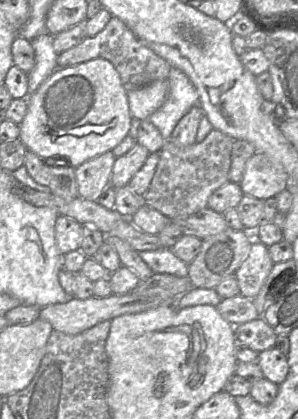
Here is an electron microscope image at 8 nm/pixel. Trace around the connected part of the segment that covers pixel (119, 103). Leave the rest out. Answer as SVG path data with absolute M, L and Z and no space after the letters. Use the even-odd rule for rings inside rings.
M103 58L58 68L26 99L28 110L19 124L21 142L27 150L43 160L51 157L65 158L73 168L116 147L128 135L133 119L129 109L128 91L114 65Z

